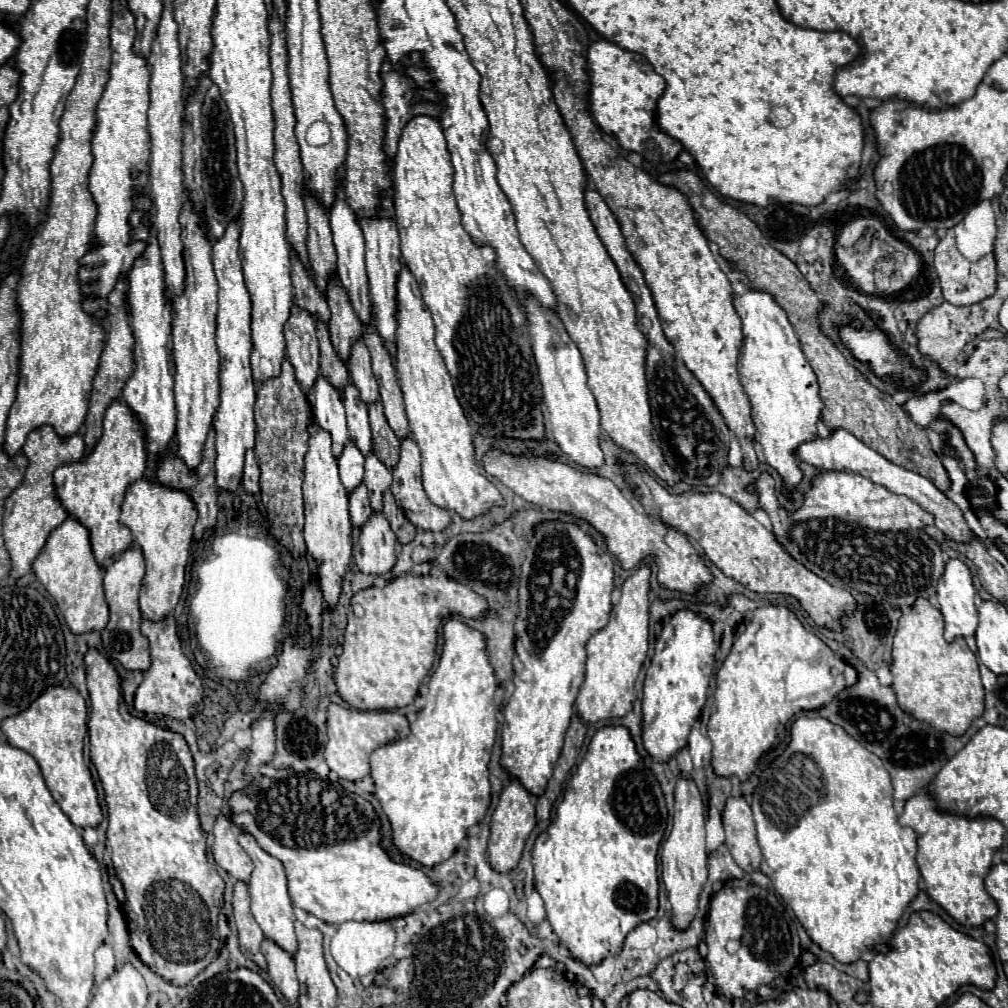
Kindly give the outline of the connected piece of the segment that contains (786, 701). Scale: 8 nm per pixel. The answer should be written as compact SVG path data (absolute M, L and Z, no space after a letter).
M760 607L754 611L752 619L746 623L744 633L734 641L730 655L716 673L716 693L714 711L708 721L708 737L714 745L712 767L716 775L736 775L740 781L756 769L762 753L766 753L776 743L776 733L782 723L788 723L798 711L818 709L830 703L844 685L844 659L838 657L820 637L806 631L798 617L788 607Z

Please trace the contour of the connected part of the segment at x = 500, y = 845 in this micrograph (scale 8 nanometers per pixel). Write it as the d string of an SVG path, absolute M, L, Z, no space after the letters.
M510 779L510 785L504 787L500 793L498 807L492 815L490 823L490 841L488 841L488 859L496 871L510 871L518 865L524 843L532 829L536 827L536 809L534 809L534 795L516 779Z

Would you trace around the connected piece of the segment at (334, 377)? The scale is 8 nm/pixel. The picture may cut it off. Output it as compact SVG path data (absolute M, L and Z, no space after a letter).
M316 321L318 329L318 341L320 341L320 373L330 379L332 385L336 385L340 391L348 383L348 369L344 361L338 357L332 341L330 341L330 331L324 321Z

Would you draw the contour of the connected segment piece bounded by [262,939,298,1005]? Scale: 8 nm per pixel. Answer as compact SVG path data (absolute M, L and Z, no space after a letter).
M272 939L262 941L262 955L268 961L268 975L272 977L274 985L292 1005L296 1005L298 979L296 979L296 967L292 955L284 951L280 945L276 945Z

